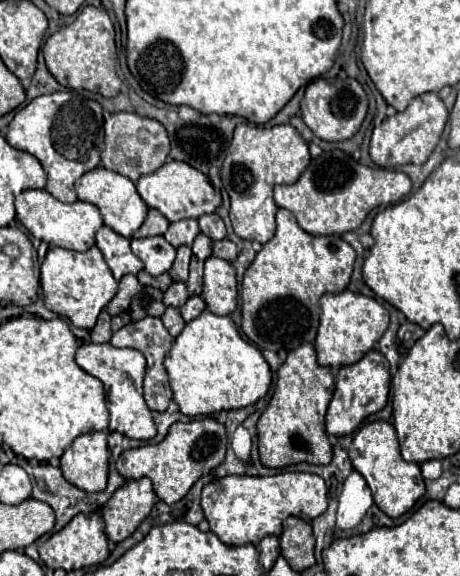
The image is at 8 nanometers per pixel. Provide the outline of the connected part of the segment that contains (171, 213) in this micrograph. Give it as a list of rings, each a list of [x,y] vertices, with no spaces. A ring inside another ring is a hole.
[[[165,162],[159,170],[149,176],[141,176],[137,182],[137,192],[149,208],[159,210],[169,222],[183,220],[183,218],[199,218],[203,214],[211,214],[221,206],[221,192],[213,188],[209,178],[195,170],[185,162]]]

